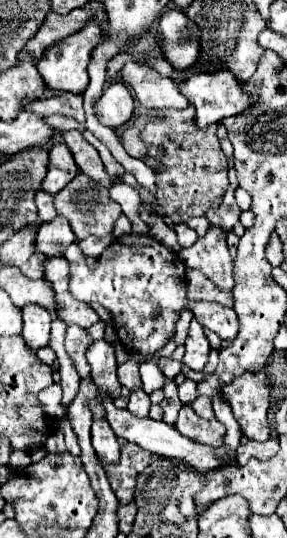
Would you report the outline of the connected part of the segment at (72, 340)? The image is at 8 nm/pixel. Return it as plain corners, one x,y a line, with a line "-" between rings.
69,325
67,333
65,333
65,351
69,353
71,361
75,363
75,369
81,377
89,377
91,367
85,359
85,351
87,347
93,343
93,339
85,333
85,329
81,329
79,325

